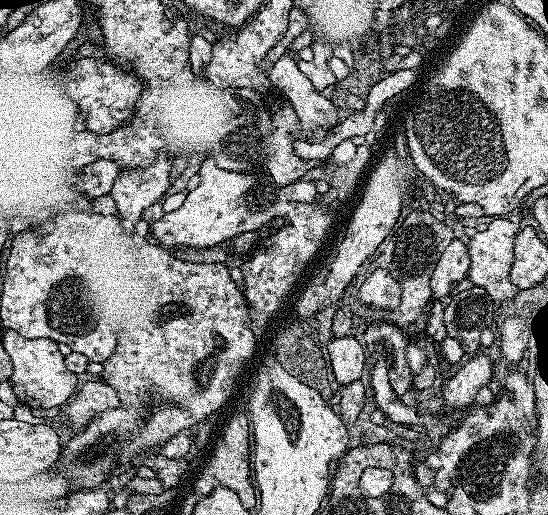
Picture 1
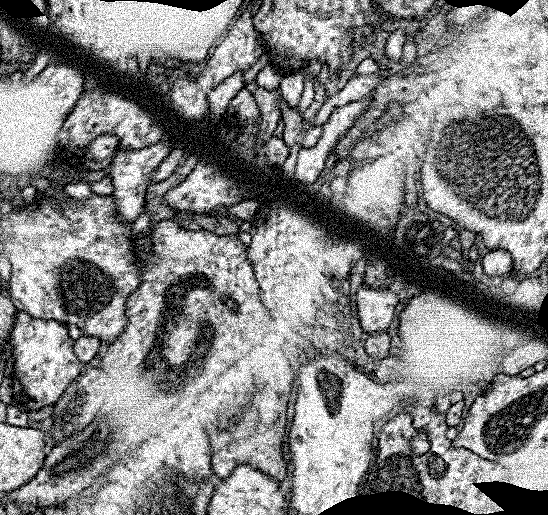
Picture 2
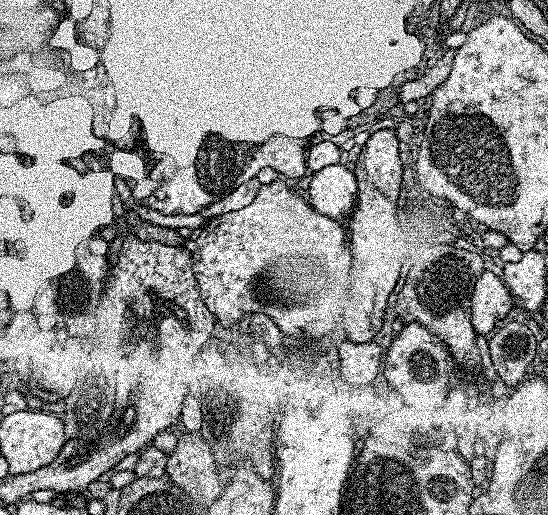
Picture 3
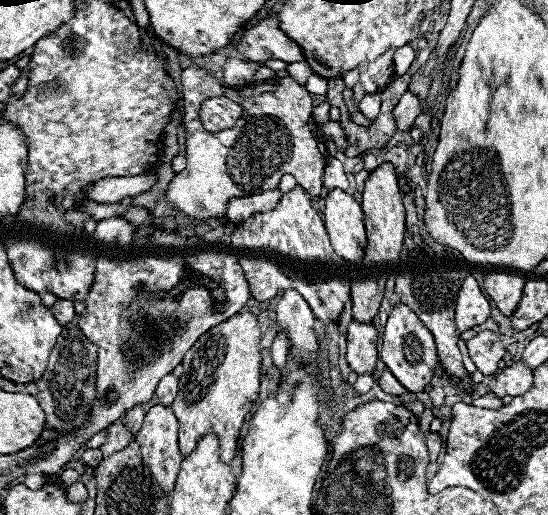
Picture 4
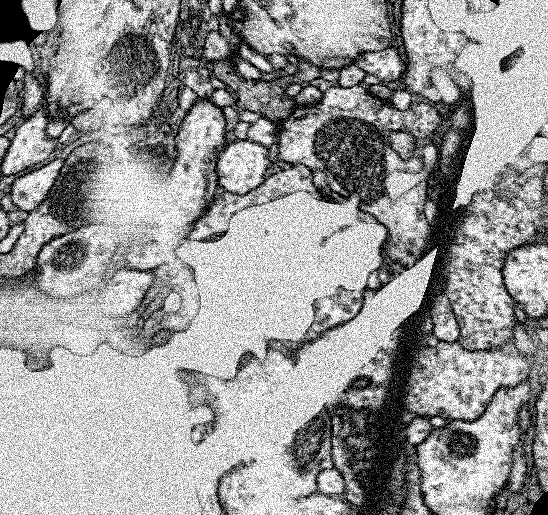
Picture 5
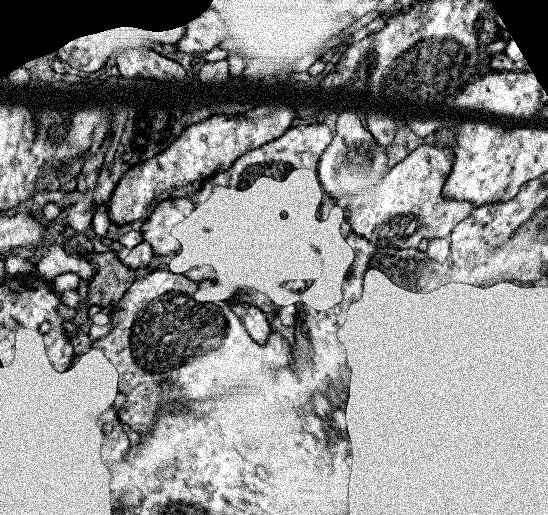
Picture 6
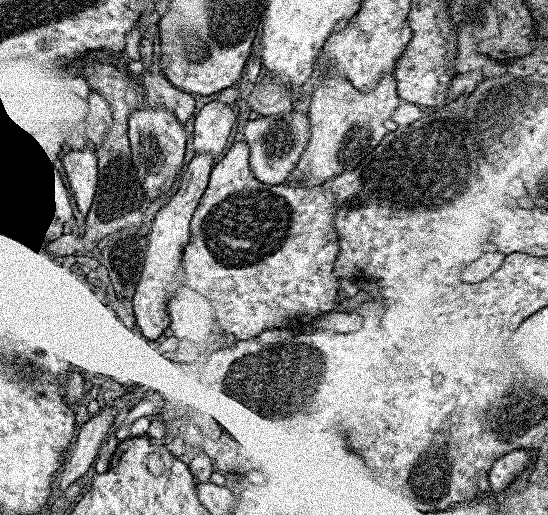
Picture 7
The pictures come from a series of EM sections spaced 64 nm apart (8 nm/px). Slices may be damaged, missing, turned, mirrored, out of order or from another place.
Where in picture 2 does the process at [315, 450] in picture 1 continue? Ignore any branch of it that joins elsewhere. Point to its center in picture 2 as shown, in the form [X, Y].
[333, 435]

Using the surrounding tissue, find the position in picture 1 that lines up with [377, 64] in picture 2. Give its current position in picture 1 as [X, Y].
[415, 51]

